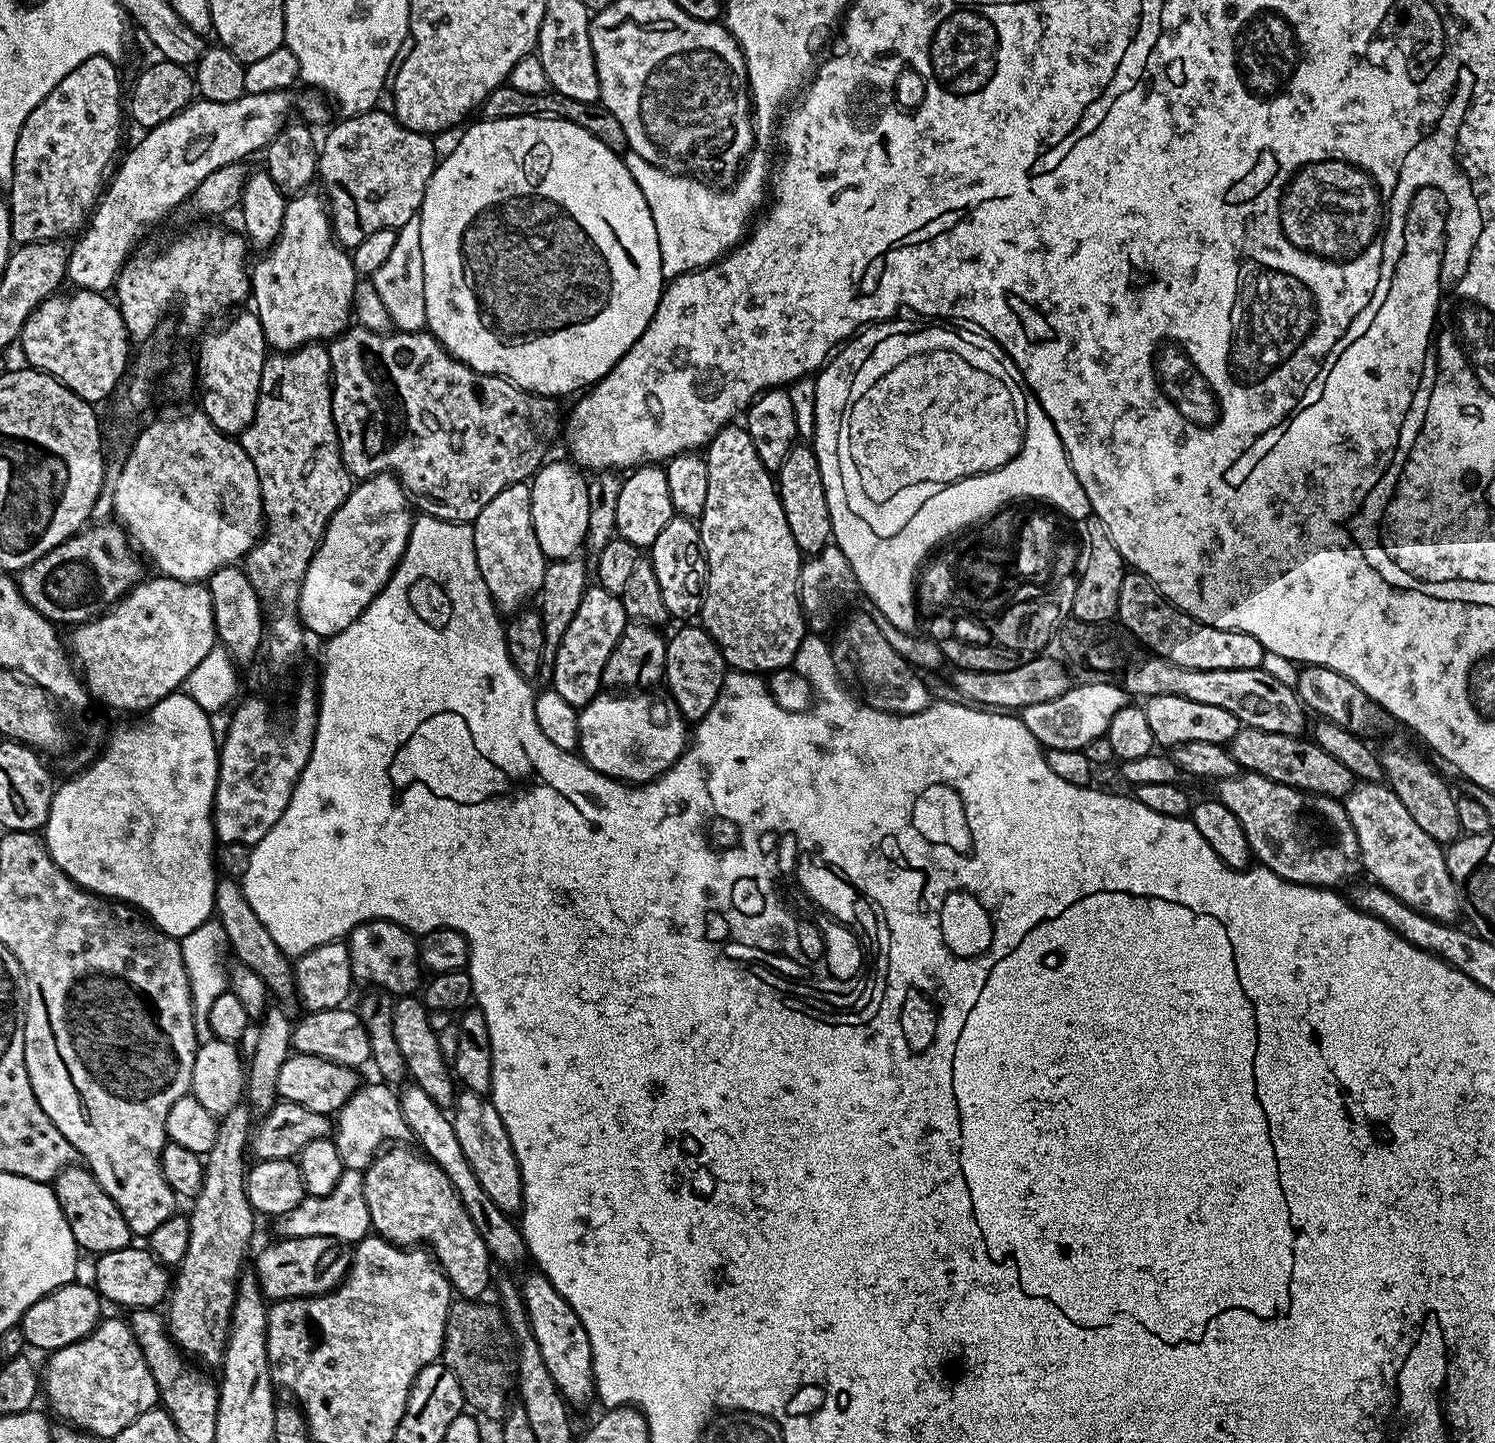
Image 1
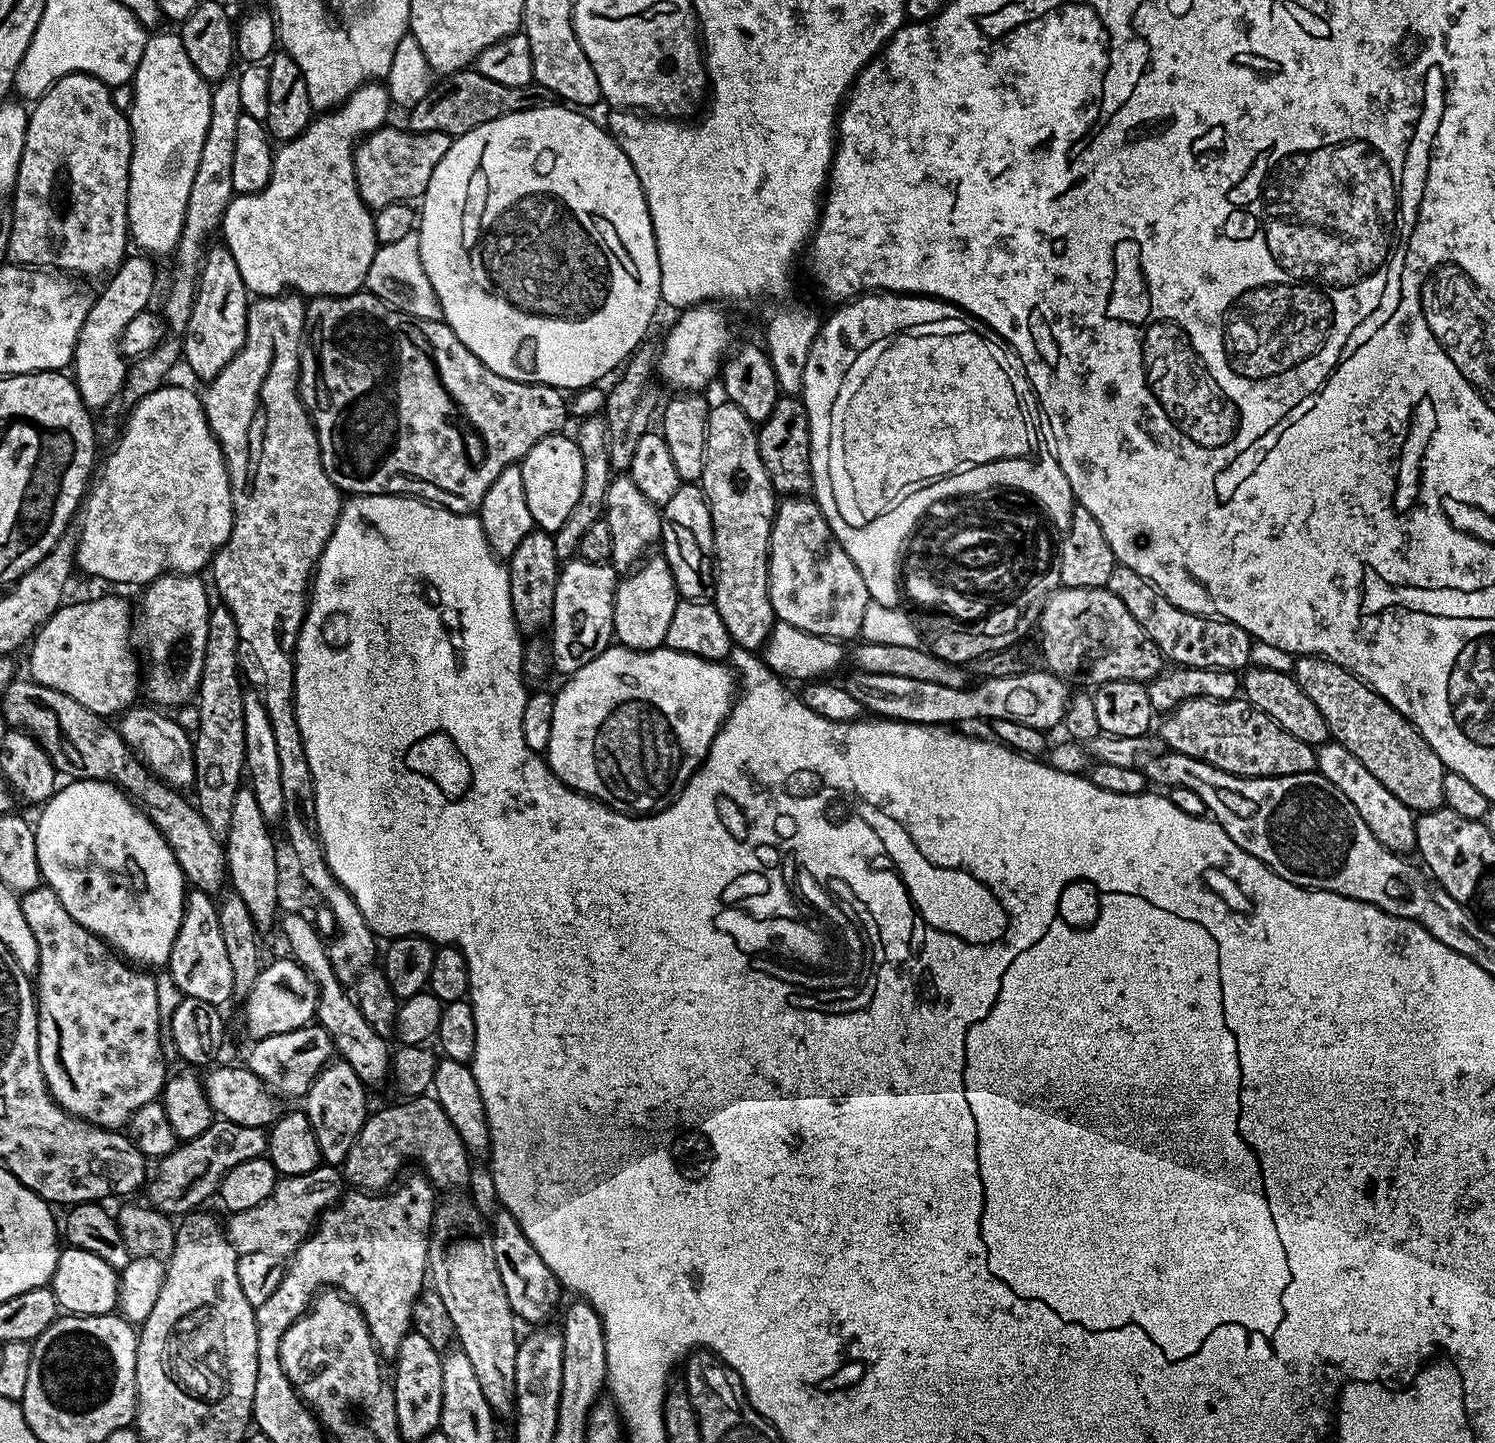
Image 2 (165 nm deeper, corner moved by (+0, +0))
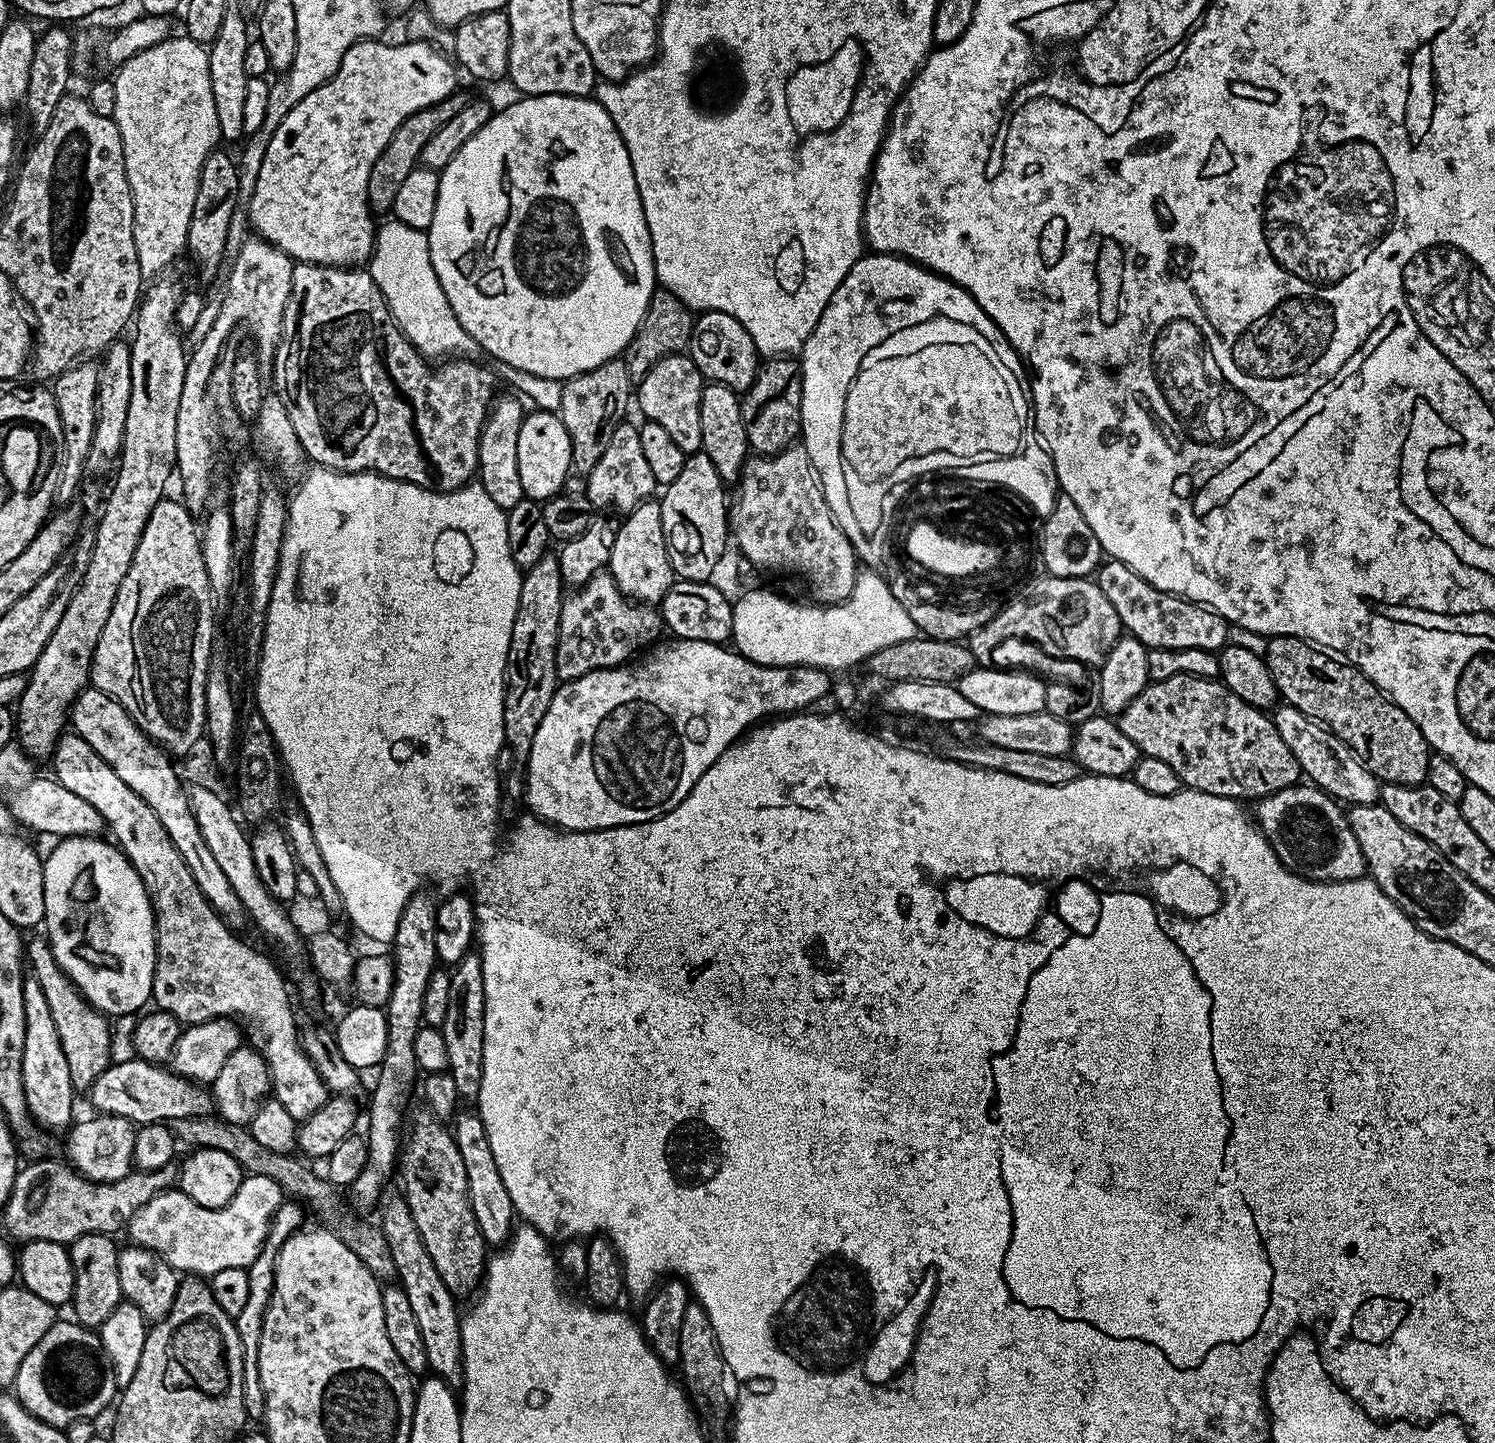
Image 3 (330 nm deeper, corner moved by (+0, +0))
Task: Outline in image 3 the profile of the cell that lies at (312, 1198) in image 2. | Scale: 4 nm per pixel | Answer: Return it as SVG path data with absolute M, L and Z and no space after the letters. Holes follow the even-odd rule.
M251 1174L245 1175L241 1182L241 1186L238 1187L237 1193L234 1194L230 1202L220 1209L204 1209L202 1206L192 1201L186 1196L184 1192L179 1190L165 1190L160 1192L154 1198L150 1198L150 1202L146 1202L137 1210L136 1213L130 1218L128 1227L126 1229L126 1235L129 1236L131 1243L137 1248L151 1248L152 1251L157 1252L159 1256L164 1257L164 1261L175 1268L177 1273L180 1274L195 1274L200 1278L211 1278L214 1274L218 1274L218 1270L226 1270L227 1268L247 1268L252 1265L254 1258L258 1258L258 1254L262 1250L262 1246L268 1240L268 1230L272 1227L272 1218L275 1216L276 1211L280 1209L281 1204L285 1203L286 1193L280 1188L278 1182L274 1182L274 1178L266 1178L265 1176L253 1176Z

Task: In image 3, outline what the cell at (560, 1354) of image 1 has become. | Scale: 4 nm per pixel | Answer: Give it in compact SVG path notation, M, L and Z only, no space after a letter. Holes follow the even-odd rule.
M457 1111L454 1116L456 1128L454 1135L456 1145L462 1154L462 1162L466 1162L466 1182L470 1206L474 1210L474 1218L478 1222L478 1230L484 1236L485 1245L500 1246L511 1237L514 1231L514 1213L510 1194L506 1194L506 1186L502 1183L502 1174L498 1174L498 1166L494 1162L494 1154L490 1154L490 1142L486 1138L484 1123L475 1111Z

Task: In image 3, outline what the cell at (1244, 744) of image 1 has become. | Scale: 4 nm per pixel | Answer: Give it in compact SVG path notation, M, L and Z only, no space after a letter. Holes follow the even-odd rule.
M1178 674L1174 678L1153 680L1118 714L1122 734L1134 742L1141 754L1150 758L1162 758L1178 774L1181 785L1193 792L1205 792L1215 796L1229 796L1237 802L1258 802L1264 796L1278 790L1286 790L1301 783L1302 773L1290 746L1282 742L1276 721L1267 711L1250 706L1238 698L1219 679L1206 676Z

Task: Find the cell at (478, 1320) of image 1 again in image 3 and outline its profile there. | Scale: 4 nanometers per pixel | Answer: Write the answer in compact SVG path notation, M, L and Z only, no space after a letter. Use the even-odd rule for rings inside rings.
M212 1114L177 1120L174 1124L174 1132L181 1145L192 1144L190 1146L195 1146L197 1149L217 1148L225 1154L230 1154L231 1158L241 1165L245 1173L274 1178L274 1182L278 1182L280 1188L293 1201L304 1206L309 1204L318 1215L322 1216L323 1220L321 1221L328 1225L338 1238L342 1238L342 1242L346 1242L346 1246L350 1246L350 1250L354 1250L354 1254L358 1254L358 1258L364 1263L366 1270L373 1272L377 1280L381 1282L396 1280L394 1258L390 1258L390 1248L384 1233L375 1223L367 1224L366 1221L351 1216L348 1213L349 1205L346 1202L344 1205L343 1200L336 1193L339 1192L337 1185L321 1173L320 1177L318 1173L311 1172L303 1164L303 1162L305 1163L303 1159L295 1160L295 1155L266 1150L266 1146L259 1144L245 1125L229 1124L228 1121L221 1120Z

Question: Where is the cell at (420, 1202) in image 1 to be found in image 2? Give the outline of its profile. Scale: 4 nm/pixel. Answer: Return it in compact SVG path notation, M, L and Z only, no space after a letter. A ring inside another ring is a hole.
M435 1095L413 1096L403 1102L405 1104L392 1104L377 1112L375 1109L365 1120L342 1165L345 1181L353 1189L376 1194L387 1189L396 1175L401 1175L400 1167L407 1160L417 1160L424 1167L421 1168L423 1175L437 1189L452 1188L455 1184L467 1185L470 1153L462 1138L458 1138L454 1122L446 1118L446 1110L442 1110Z

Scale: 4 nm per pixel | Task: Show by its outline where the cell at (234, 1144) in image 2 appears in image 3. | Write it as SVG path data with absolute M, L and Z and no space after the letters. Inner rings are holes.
M33 1159L17 1171L8 1200L2 1206L4 1228L13 1241L45 1240L69 1246L83 1235L116 1234L119 1228L127 1229L132 1215L174 1180L173 1169L167 1167L153 1172L133 1170L114 1182L100 1184L86 1179L67 1163L44 1159Z

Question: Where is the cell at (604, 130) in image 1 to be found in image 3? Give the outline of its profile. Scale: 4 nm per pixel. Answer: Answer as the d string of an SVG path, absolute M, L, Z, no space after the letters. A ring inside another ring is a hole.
M462 92L452 93L442 102L431 104L429 107L410 114L404 119L402 126L398 126L398 130L394 130L390 142L386 142L386 150L382 150L382 154L378 154L378 162L374 162L374 166L370 170L368 206L373 213L391 213L394 198L398 195L398 190L401 188L403 180L406 179L406 174L412 168L417 167L422 154L422 146L426 146L430 134L434 134L434 130L438 130L446 122L450 122L450 118L454 118L467 103L468 98L462 95Z

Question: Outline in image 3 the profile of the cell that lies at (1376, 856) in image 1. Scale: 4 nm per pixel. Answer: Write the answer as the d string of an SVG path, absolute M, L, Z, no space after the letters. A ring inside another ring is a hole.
M1281 703L1275 709L1274 719L1278 734L1282 734L1282 742L1290 746L1290 754L1294 754L1301 773L1317 788L1328 793L1333 800L1348 806L1375 804L1379 801L1381 781L1352 755L1352 749L1346 747L1323 724L1311 720L1309 716L1303 716L1297 708L1286 703Z

